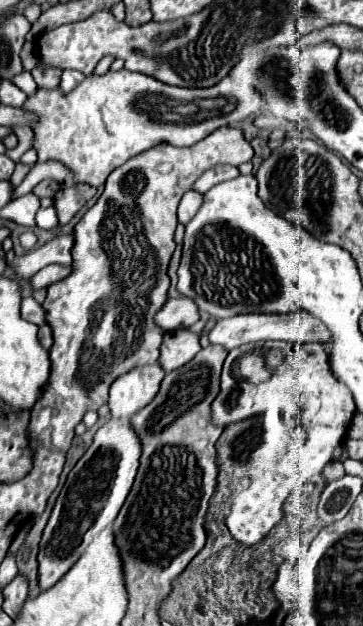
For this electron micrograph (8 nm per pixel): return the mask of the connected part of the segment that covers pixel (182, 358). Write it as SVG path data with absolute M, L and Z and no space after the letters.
M187 330L169 332L169 334L165 334L165 340L161 344L159 364L165 372L177 370L183 364L187 364L199 350L201 350L201 346L199 346L197 334L191 334Z

